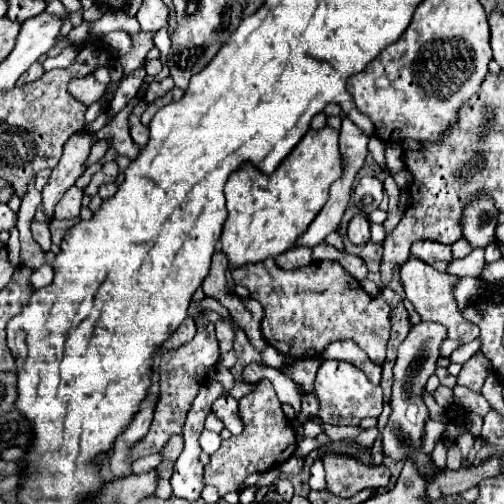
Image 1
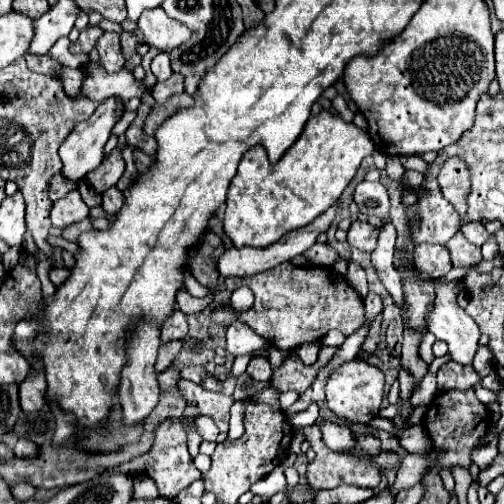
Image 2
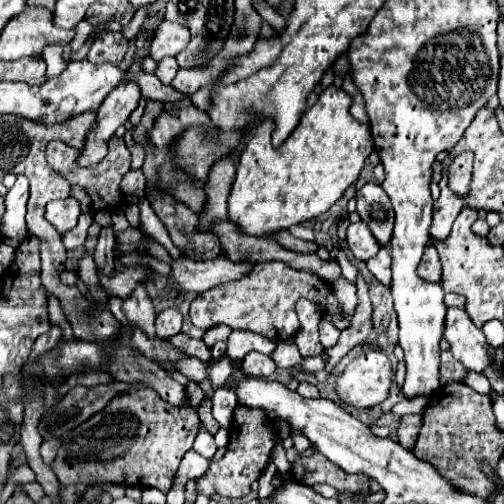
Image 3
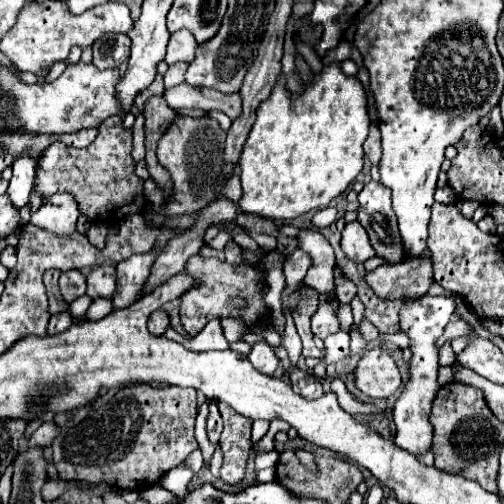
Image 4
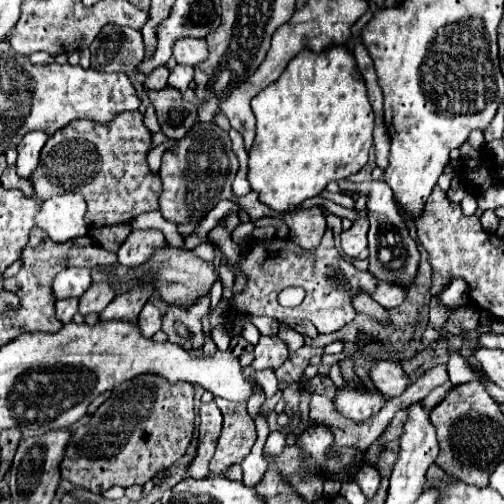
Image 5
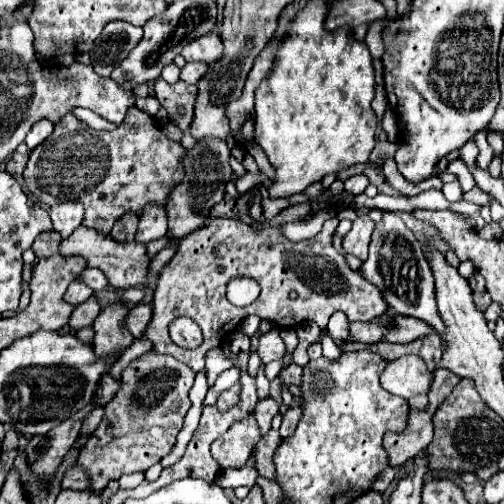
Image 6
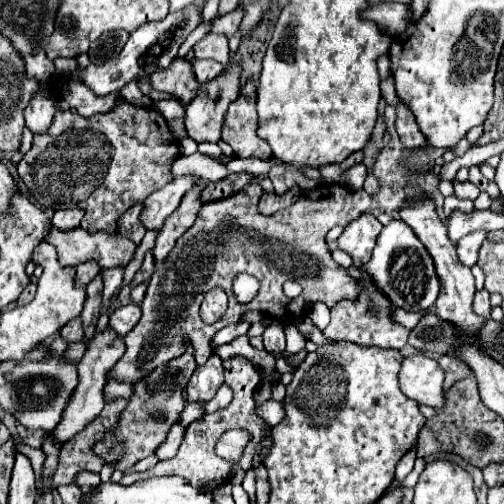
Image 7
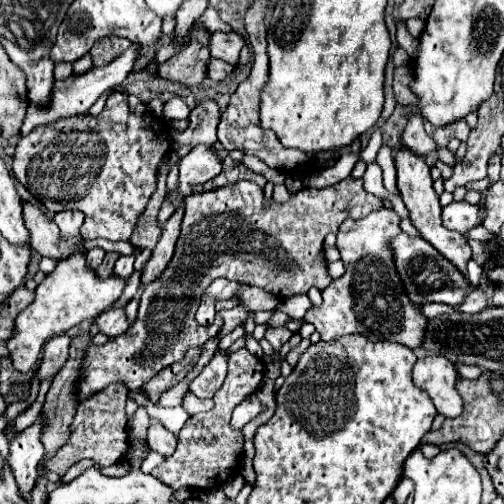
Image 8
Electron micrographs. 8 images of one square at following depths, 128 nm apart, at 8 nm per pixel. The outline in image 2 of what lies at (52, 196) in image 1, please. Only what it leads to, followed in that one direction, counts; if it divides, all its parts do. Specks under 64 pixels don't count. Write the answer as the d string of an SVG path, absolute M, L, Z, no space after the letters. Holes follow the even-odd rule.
M108 98L104 100L96 112L86 120L86 122L80 122L76 124L76 128L72 130L72 134L66 136L64 144L60 146L58 154L60 154L60 160L62 160L62 176L68 180L68 182L78 182L82 180L88 172L92 172L94 168L100 166L102 162L102 150L104 150L104 144L108 142L110 138L110 130L112 126L118 122L118 118L122 116L124 112L124 104L116 98Z

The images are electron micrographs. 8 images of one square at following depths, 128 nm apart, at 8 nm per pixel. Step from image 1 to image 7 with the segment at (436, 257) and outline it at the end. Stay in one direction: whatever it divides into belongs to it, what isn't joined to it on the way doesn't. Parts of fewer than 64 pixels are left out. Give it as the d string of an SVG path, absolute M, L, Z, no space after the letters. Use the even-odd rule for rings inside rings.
M248 184L230 198L202 206L194 226L176 242L168 258L156 266L142 302L142 318L134 330L126 334L126 352L108 374L110 378L128 384L140 382L152 368L186 352L182 344L184 336L190 336L194 358L202 366L212 354L210 342L216 332L238 322L240 316L250 310L268 314L278 322L294 322L302 318L314 302L324 302L332 308L340 300L356 300L356 296L360 296L360 284L348 276L346 268L334 262L326 246L326 234L334 226L346 226L356 220L372 204L372 196L364 190L326 184L304 192L290 208L270 218L258 212L260 196L262 188ZM238 272L248 272L262 284L250 304L238 304L232 294L232 280ZM286 280L294 280L304 288L298 298L286 298L282 290ZM216 286L228 294L228 310L216 324L208 326L200 318L200 302L204 294Z

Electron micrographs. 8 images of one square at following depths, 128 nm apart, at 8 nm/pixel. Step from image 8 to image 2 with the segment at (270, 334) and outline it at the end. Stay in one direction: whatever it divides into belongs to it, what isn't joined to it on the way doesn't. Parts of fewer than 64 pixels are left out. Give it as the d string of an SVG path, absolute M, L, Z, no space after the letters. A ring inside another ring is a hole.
M252 358L246 372L254 380L260 380L260 382L268 382L272 378L272 366L270 366L270 362L266 358Z

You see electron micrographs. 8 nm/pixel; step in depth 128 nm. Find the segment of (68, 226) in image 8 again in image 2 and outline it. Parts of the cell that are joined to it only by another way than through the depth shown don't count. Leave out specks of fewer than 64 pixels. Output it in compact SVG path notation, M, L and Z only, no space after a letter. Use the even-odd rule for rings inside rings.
M76 190L68 192L64 198L54 202L50 212L50 220L56 228L66 228L70 224L84 220L86 216L88 216L88 206L84 204L84 200Z

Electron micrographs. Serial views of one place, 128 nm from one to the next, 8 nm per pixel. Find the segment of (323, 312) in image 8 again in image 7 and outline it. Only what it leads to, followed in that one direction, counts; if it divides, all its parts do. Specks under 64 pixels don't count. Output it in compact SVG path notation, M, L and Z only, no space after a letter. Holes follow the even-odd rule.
M362 214L344 228L342 236L338 238L338 248L342 248L346 254L352 256L354 266L362 266L370 260L380 230L382 224L376 220L376 216ZM364 276L360 280L362 292L358 300L342 300L340 304L336 304L332 308L332 322L328 324L328 328L324 330L324 336L328 340L346 340L346 342L356 342L360 346L378 346L378 348L394 348L394 350L402 350L408 342L410 330L406 330L400 324L392 322L392 310L394 306L390 304L390 300L378 292L374 288L374 284Z

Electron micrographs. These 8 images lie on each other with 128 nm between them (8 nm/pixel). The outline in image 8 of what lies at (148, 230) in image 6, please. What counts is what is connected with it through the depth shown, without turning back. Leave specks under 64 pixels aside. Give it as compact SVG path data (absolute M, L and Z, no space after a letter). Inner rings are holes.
M196 146L186 158L180 160L180 176L178 176L178 186L176 190L168 190L166 198L170 202L180 202L186 196L194 192L194 186L204 184L218 176L222 166L218 164L216 156L210 152L208 146Z

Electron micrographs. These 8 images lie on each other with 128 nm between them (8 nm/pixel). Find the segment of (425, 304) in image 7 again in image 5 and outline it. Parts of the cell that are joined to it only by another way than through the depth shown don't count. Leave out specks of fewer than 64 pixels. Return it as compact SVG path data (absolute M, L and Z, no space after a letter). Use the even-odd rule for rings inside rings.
M384 180L360 182L352 190L358 192L360 196L366 194L366 208L368 208L368 222L370 222L370 230L368 230L370 272L374 276L378 276L380 280L410 286L412 280L416 278L416 272L418 272L420 252L408 232L404 218L398 214L398 206L392 198L392 190L388 188L388 184L384 184ZM448 348L448 354L450 354L450 360L448 360L448 374L450 374L450 382L452 382L454 386L464 384L464 382L478 380L478 372L476 372L466 360L462 360L460 354L452 352L450 348Z

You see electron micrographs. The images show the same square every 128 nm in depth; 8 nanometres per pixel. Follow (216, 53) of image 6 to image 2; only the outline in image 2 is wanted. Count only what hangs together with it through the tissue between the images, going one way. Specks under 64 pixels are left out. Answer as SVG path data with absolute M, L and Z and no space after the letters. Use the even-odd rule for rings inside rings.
M162 8L144 10L138 18L138 28L144 32L146 44L156 46L162 52L170 52L172 48L184 44L190 38L190 30L178 20L166 16Z

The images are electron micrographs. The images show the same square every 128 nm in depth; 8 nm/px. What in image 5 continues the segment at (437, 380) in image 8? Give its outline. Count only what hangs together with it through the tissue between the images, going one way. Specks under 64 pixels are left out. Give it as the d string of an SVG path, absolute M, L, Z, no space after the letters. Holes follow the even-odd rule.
M378 360L368 370L368 376L384 396L400 396L408 388L408 376L394 360Z

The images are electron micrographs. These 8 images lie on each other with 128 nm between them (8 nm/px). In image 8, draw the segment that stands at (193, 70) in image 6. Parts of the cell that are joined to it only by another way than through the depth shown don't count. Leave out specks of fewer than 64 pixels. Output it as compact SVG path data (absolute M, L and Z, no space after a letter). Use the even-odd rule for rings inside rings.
M216 58L208 60L208 78L212 78L212 80L224 80L232 72L234 72L232 64L226 64L226 62L216 60Z

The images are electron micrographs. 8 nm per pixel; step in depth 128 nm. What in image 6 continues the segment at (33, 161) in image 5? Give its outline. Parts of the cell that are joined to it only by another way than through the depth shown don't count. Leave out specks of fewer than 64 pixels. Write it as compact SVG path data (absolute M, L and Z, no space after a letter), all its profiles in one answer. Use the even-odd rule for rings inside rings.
M40 120L32 126L32 130L26 134L26 140L24 140L28 146L28 154L52 134L52 128L54 128L54 124L50 120Z

